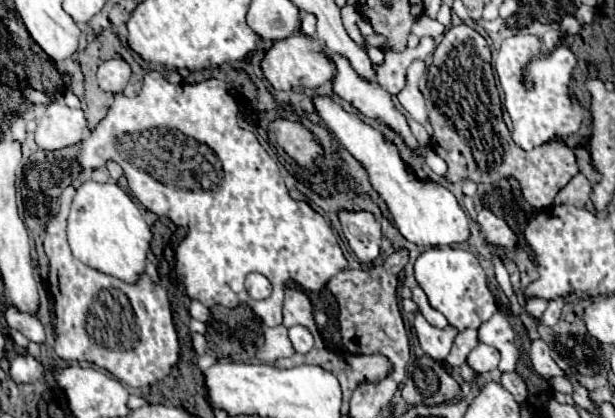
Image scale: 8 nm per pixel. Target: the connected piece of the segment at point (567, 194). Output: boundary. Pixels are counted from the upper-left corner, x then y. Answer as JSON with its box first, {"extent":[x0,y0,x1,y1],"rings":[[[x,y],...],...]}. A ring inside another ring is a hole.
{"extent":[556,173,592,207],"rings":[[[578,173],[576,177],[572,177],[572,181],[558,193],[556,197],[556,205],[574,205],[574,207],[584,207],[590,201],[590,193],[592,193],[592,183]]]}

